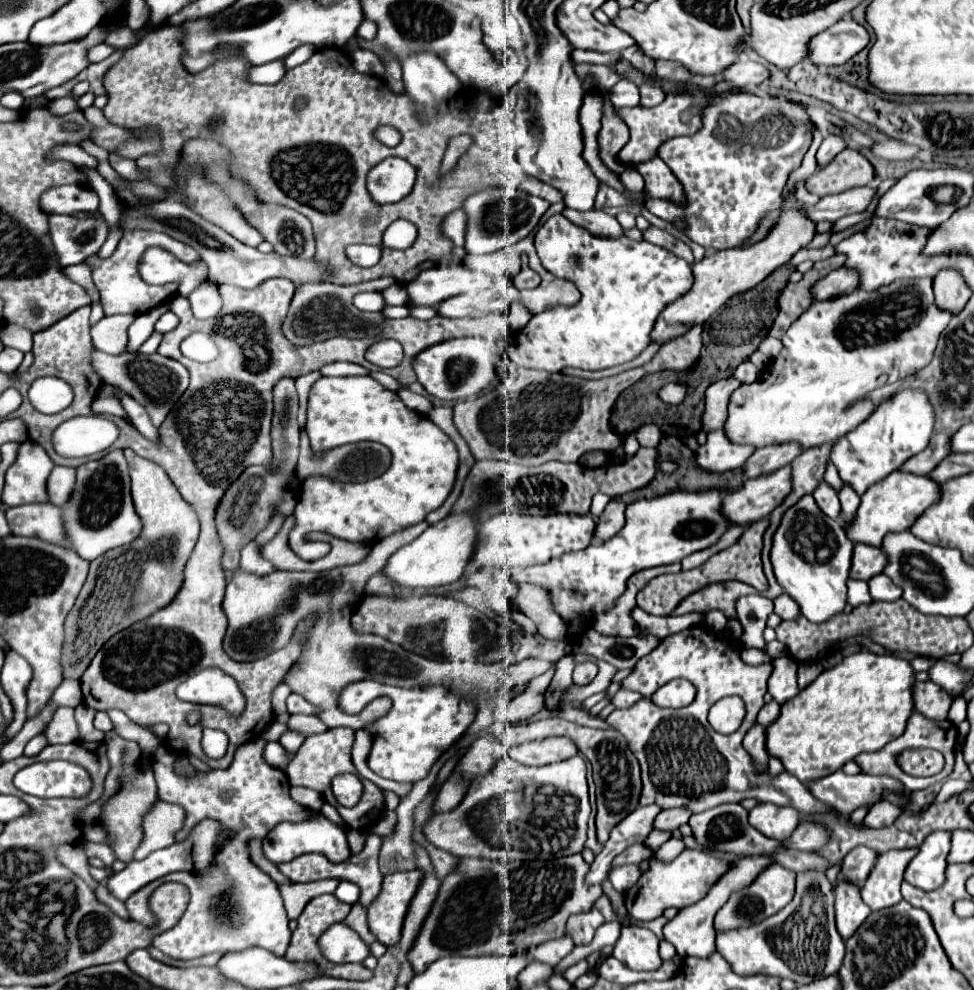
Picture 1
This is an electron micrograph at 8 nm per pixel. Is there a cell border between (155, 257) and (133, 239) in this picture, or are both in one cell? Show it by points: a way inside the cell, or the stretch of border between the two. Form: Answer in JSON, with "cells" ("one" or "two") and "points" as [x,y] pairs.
{"cells":"two","points":[[154,285],[148,284],[142,278],[139,271],[140,260],[146,250],[160,247],[170,252],[172,258],[183,262]]}

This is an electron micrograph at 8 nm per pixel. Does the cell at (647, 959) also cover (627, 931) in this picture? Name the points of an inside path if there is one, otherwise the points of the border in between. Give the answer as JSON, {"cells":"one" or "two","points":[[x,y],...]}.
{"cells":"one","points":[[635,945]]}

